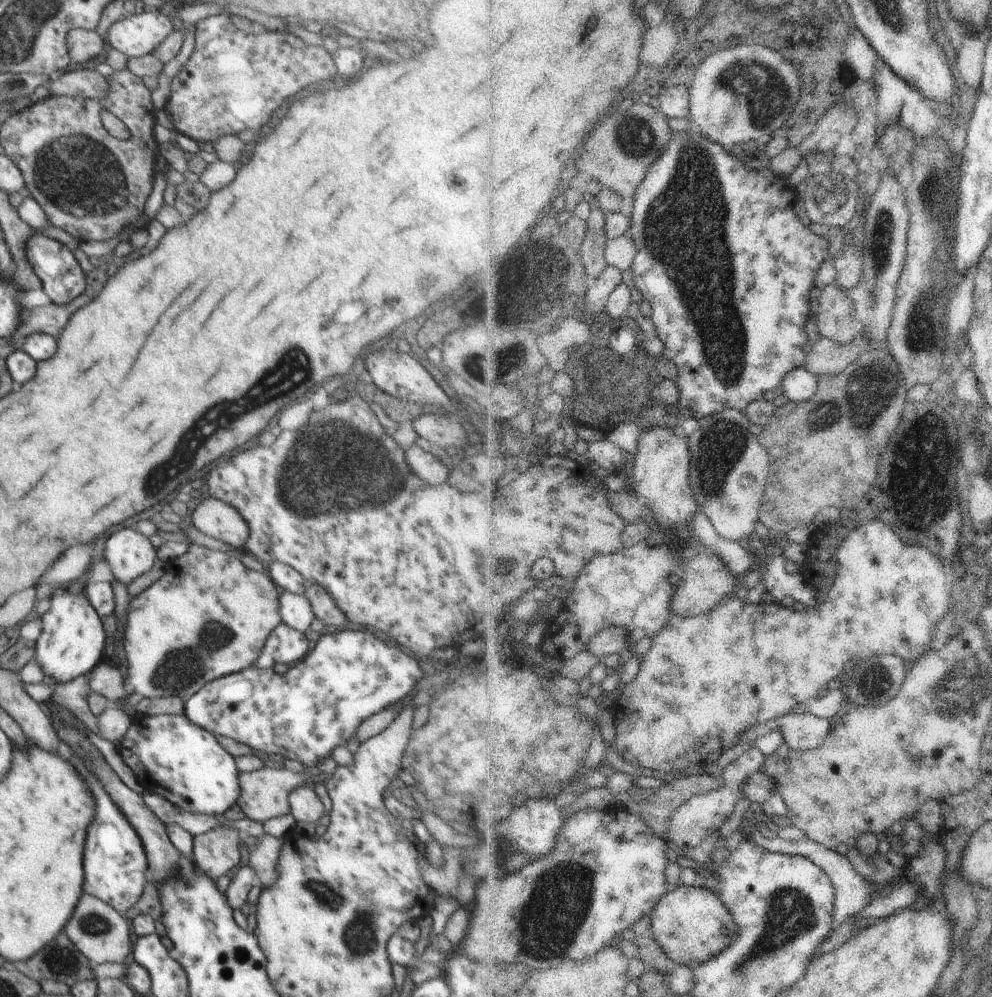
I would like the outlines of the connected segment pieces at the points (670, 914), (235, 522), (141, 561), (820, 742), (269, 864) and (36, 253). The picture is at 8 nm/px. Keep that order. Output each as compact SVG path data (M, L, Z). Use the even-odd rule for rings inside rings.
M700 883L679 885L677 889L665 894L652 918L652 934L677 966L700 968L704 962L732 948L742 936L742 926L738 924L736 914L724 904L722 898L712 892L712 889Z
M218 498L199 500L191 514L191 522L202 534L241 550L250 536L250 526L242 514L232 504Z
M130 527L112 534L100 554L110 564L114 578L126 585L148 572L157 557L150 538Z
M795 711L748 730L744 734L744 743L754 742L777 729L784 734L784 740L790 748L800 751L816 750L824 746L832 730L832 722L833 720L820 718L812 712Z
M266 832L258 838L258 844L251 850L248 862L256 872L256 884L268 888L276 882L277 864L283 841L283 838L274 838Z
M39 231L28 238L26 242L26 256L36 272L36 276L42 280L46 296L56 302L56 304L68 304L77 298L86 288L86 275L82 271L80 264L74 258L73 252L66 245L51 239Z

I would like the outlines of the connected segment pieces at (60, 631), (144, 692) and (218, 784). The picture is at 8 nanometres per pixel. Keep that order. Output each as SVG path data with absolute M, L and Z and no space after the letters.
M72 586L68 592L58 592L52 598L49 610L41 617L43 629L35 641L35 658L42 672L63 683L90 672L103 658L106 637L100 618L83 589Z
M190 545L182 568L170 568L149 588L129 600L123 640L128 661L125 685L137 699L178 696L185 701L208 682L255 666L268 635L282 623L281 590L267 572L248 569L239 556L235 552Z
M185 714L136 715L122 742L121 753L124 762L140 775L146 789L159 792L162 798L186 812L222 816L240 796L241 772L234 757L220 746L216 738L190 722Z

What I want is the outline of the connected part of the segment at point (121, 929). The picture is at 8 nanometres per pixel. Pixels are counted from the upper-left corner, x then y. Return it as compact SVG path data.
M82 893L64 932L91 965L122 964L133 950L125 916L90 894Z

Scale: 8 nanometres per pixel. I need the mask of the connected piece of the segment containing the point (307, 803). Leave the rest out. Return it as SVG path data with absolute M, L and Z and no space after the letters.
M300 785L288 796L290 813L297 822L318 822L326 820L325 808L312 786Z

